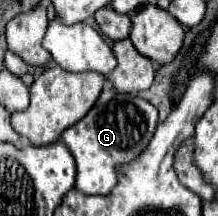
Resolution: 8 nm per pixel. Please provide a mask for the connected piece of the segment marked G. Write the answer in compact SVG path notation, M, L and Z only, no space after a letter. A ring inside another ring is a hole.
M107 87L93 109L75 125L63 131L61 139L69 147L77 163L77 181L75 187L87 195L107 195L119 179L119 165L131 163L135 157L147 149L157 127L157 107L149 101L117 93Z

